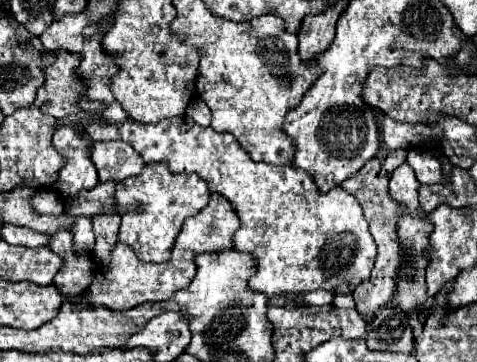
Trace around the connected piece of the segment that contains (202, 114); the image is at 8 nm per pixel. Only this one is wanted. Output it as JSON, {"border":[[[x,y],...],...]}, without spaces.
{"border":[[[193,100],[187,106],[187,116],[193,118],[199,126],[209,126],[209,122],[211,122],[211,110],[203,100]]]}

